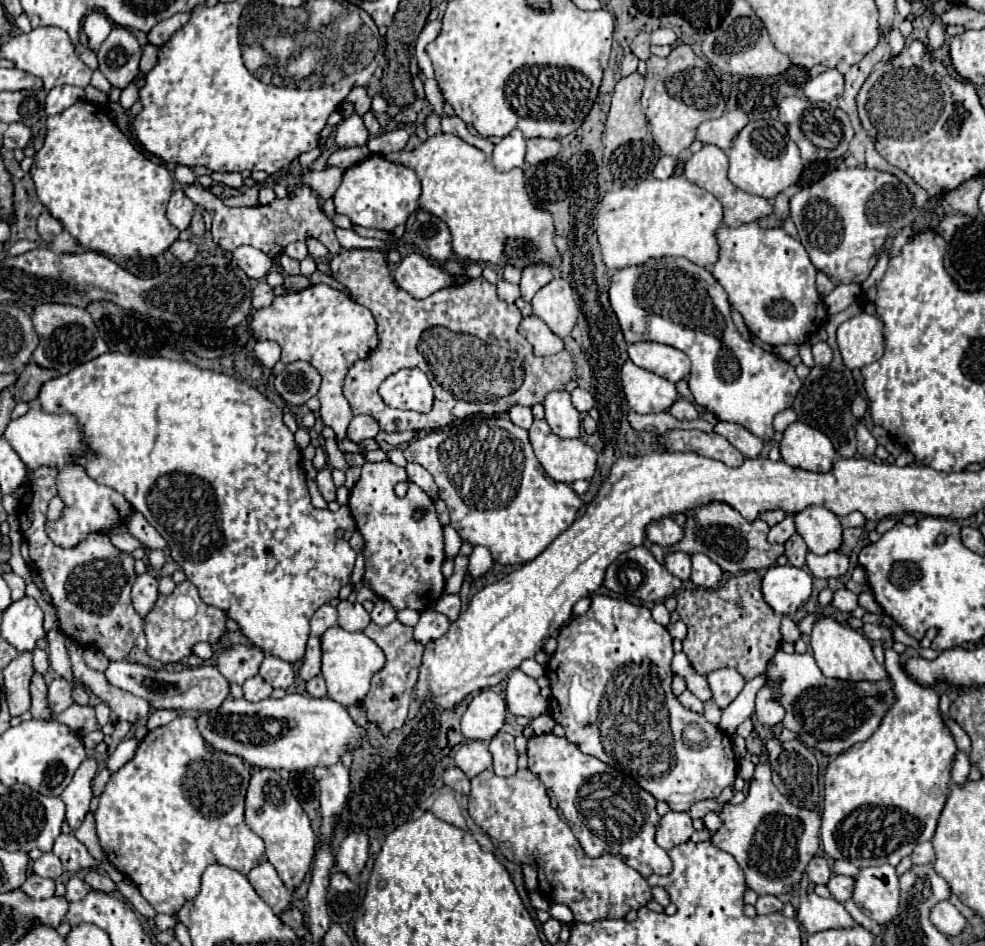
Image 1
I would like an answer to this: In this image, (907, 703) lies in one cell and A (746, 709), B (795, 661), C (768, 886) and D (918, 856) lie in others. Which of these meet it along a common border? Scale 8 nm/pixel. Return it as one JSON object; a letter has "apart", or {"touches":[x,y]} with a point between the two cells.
{"A":"apart","B":{"touches":[879,721]},"C":{"touches":[819,831]},"D":{"touches":[918,843]}}

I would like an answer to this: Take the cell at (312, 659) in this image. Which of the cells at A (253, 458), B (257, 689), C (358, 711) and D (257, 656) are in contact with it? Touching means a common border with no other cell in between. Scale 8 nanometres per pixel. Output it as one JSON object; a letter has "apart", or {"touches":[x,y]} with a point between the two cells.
{"A":{"touches":[305,647]},"B":"apart","C":"apart","D":"apart"}

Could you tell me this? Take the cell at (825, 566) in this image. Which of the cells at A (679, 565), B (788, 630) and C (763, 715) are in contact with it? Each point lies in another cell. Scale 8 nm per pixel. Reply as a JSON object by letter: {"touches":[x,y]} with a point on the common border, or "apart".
{"A":"apart","B":"apart","C":"apart"}

